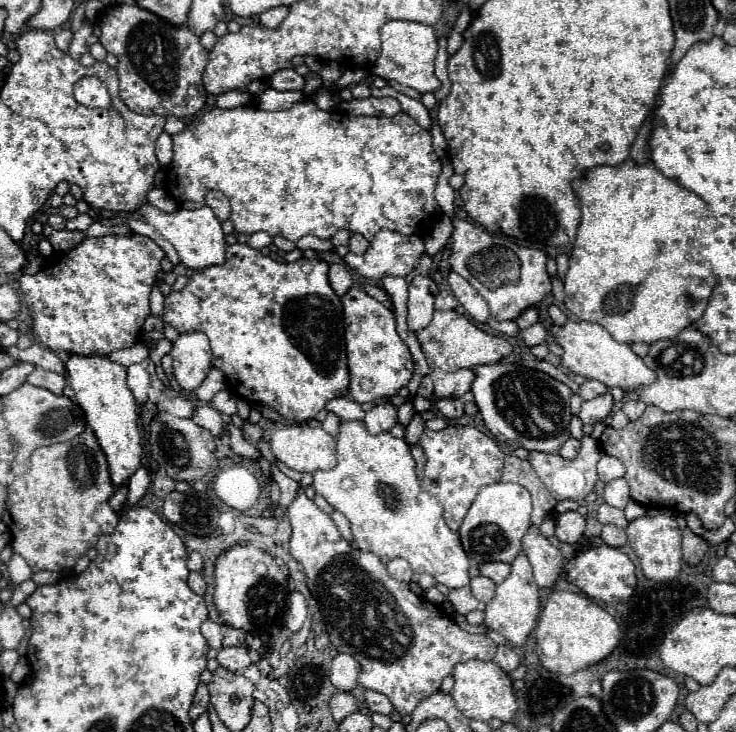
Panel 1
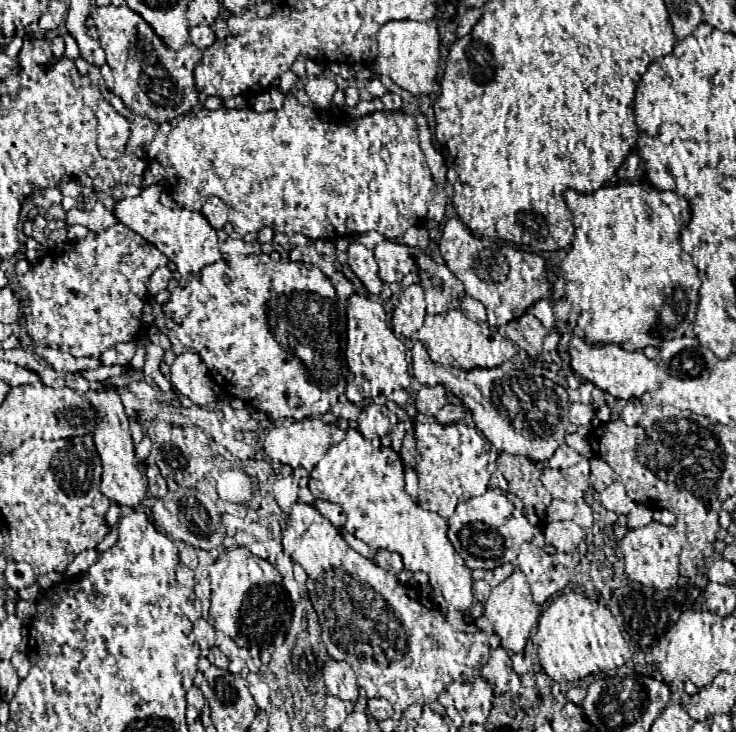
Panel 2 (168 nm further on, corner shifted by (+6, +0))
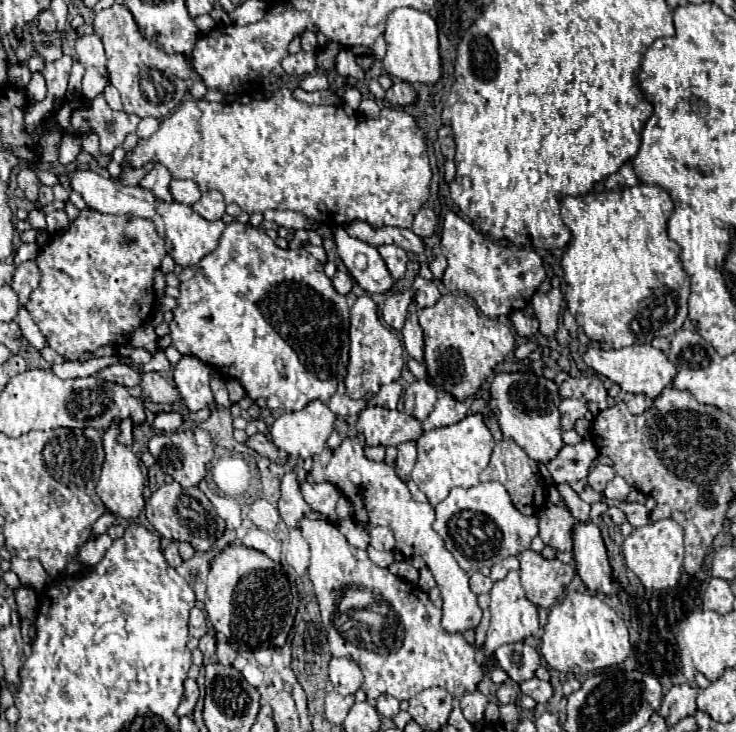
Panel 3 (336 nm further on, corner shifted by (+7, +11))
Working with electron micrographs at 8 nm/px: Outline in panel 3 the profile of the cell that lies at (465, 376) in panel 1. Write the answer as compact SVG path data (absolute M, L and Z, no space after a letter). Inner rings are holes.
M416 380L404 392L404 412L410 412L416 420L424 422L436 404L438 392L426 380Z

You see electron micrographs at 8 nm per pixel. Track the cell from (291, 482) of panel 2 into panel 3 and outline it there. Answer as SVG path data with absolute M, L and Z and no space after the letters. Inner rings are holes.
M290 468L282 480L280 480L280 500L278 500L278 510L288 528L298 528L298 520L302 516L322 516L314 512L302 498L298 478L296 478L296 468Z

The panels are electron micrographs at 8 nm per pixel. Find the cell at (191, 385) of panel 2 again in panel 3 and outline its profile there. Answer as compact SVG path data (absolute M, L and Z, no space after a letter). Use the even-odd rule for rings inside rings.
M182 356L174 366L174 382L190 412L198 412L214 402L210 390L210 367L196 356Z

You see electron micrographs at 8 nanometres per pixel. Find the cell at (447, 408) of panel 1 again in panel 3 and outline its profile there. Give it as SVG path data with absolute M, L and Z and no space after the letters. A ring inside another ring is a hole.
M442 394L430 412L430 416L422 422L422 428L440 428L446 424L456 424L468 414L468 408L450 394Z

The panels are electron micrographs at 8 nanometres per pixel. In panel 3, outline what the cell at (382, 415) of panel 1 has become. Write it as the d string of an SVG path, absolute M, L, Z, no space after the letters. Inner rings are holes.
M368 406L360 412L356 428L364 434L368 446L398 446L400 442L416 440L422 434L422 424L414 416L404 416L384 406Z

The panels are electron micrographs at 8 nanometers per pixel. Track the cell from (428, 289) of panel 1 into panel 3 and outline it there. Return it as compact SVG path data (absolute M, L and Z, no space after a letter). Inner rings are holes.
M410 286L398 294L388 296L388 300L384 302L384 310L382 310L382 318L388 326L392 326L394 330L402 330L404 322L406 322L406 314L408 314L408 306L414 302L416 298L416 290Z

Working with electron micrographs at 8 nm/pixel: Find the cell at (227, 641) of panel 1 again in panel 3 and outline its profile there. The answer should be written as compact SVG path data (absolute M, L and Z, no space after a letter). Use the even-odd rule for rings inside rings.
M218 636L218 644L216 644L216 656L218 656L218 662L220 664L232 664L234 658L236 658L236 650L228 644L228 640L222 636Z

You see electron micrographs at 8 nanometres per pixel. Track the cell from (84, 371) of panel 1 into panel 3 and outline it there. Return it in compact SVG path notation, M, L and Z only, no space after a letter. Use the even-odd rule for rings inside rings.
M112 420L110 426L104 430L104 436L102 436L106 458L102 464L102 476L96 484L96 492L110 512L114 512L122 518L134 520L134 518L138 518L138 514L144 508L143 492L146 478L142 474L140 458L128 446L118 442L118 434L120 434L120 422Z

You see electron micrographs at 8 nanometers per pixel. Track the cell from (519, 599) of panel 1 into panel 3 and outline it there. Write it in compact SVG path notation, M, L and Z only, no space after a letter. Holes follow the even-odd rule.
M512 570L508 572L508 576L504 580L494 582L492 590L490 590L490 612L492 612L492 620L490 620L490 628L488 628L488 636L486 636L486 654L490 656L490 652L494 652L498 646L502 644L510 644L510 642L520 642L532 634L538 632L540 624L538 624L538 608L526 598L526 592L520 584L520 572Z

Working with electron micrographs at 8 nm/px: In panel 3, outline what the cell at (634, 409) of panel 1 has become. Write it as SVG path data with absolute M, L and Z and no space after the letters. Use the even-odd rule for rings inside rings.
M636 394L636 396L632 396L626 404L628 404L628 410L630 410L632 414L642 414L646 408L650 408L652 398L648 398L646 394Z

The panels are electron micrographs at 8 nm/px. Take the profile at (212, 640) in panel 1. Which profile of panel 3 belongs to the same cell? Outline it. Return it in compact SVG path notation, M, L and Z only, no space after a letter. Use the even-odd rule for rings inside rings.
M192 608L190 610L190 636L192 638L202 638L206 634L206 630L208 630L206 616L198 608Z

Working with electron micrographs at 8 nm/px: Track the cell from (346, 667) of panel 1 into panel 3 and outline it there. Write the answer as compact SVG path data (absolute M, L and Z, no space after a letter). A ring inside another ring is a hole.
M332 658L328 672L330 672L330 680L334 688L344 696L354 694L360 688L364 678L358 664L350 658Z

